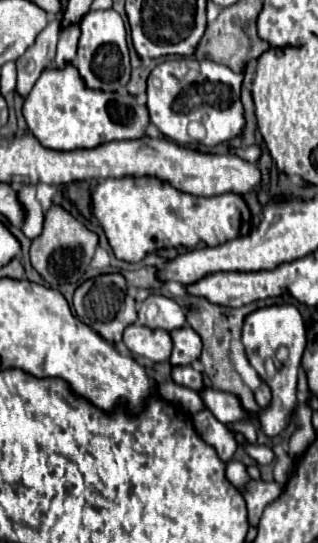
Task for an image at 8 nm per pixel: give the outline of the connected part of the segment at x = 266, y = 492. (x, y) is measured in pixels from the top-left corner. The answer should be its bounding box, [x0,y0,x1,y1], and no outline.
[243,481,283,525]

